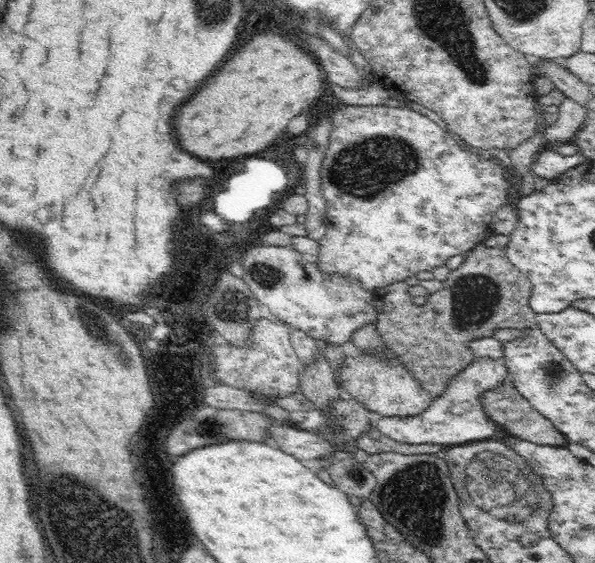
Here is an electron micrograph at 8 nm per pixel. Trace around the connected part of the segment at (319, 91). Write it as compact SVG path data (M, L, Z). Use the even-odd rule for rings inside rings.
M272 32L256 34L178 110L176 140L186 152L206 162L234 162L266 152L290 118L326 92L326 82L321 66L296 44Z

